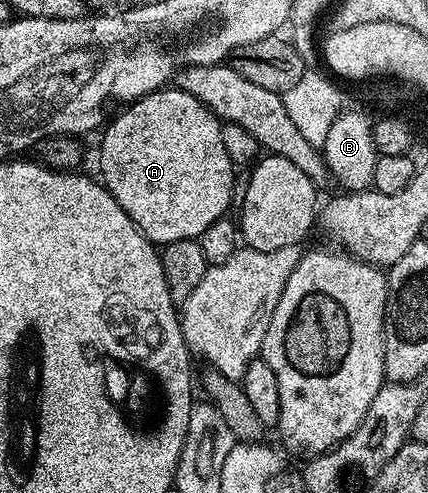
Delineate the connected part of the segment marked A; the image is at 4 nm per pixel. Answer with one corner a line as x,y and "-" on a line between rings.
175,85
143,95
139,99
126,104
122,110
123,112
112,123
110,120
101,131
103,140
99,143
100,173
98,172
98,174
101,176
103,186
115,198
117,205
121,205
121,209
125,209
125,213
129,213
129,217
135,222
137,229
141,229
141,233
149,242
156,245
166,245
182,239
198,239
201,233
205,233
205,229
209,229
209,225
213,225
213,221
224,218
228,214
230,194
233,193
237,168
234,163
229,161
229,157
223,148
221,142
221,120
205,105
201,105
201,101
197,101
197,97
193,97
188,91
179,90
178,86

